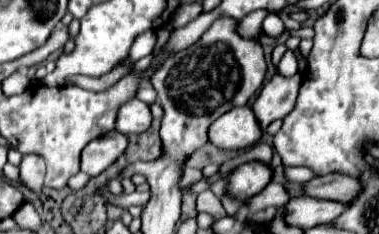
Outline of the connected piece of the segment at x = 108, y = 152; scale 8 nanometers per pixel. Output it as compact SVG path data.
M109 132L107 136L93 140L81 152L81 170L89 176L99 176L107 170L127 148L127 136L121 132Z

